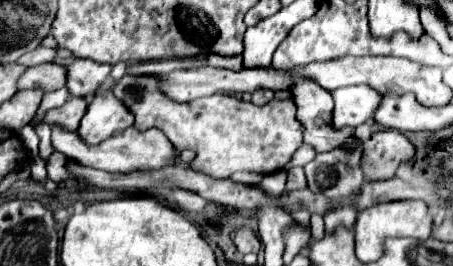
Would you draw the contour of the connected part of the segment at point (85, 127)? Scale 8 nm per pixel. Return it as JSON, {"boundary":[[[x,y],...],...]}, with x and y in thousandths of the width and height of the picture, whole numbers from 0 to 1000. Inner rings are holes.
{"boundary":[[[214,346],[205,383],[192,398],[192,421],[170,481],[170,511],[179,511],[188,541],[210,549],[249,511],[258,489],[272,496],[289,466],[289,421],[245,346]]]}

